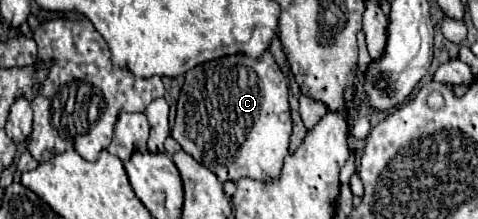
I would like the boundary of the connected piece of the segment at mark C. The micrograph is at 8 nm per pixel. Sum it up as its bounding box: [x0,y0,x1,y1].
[171,52,291,182]

